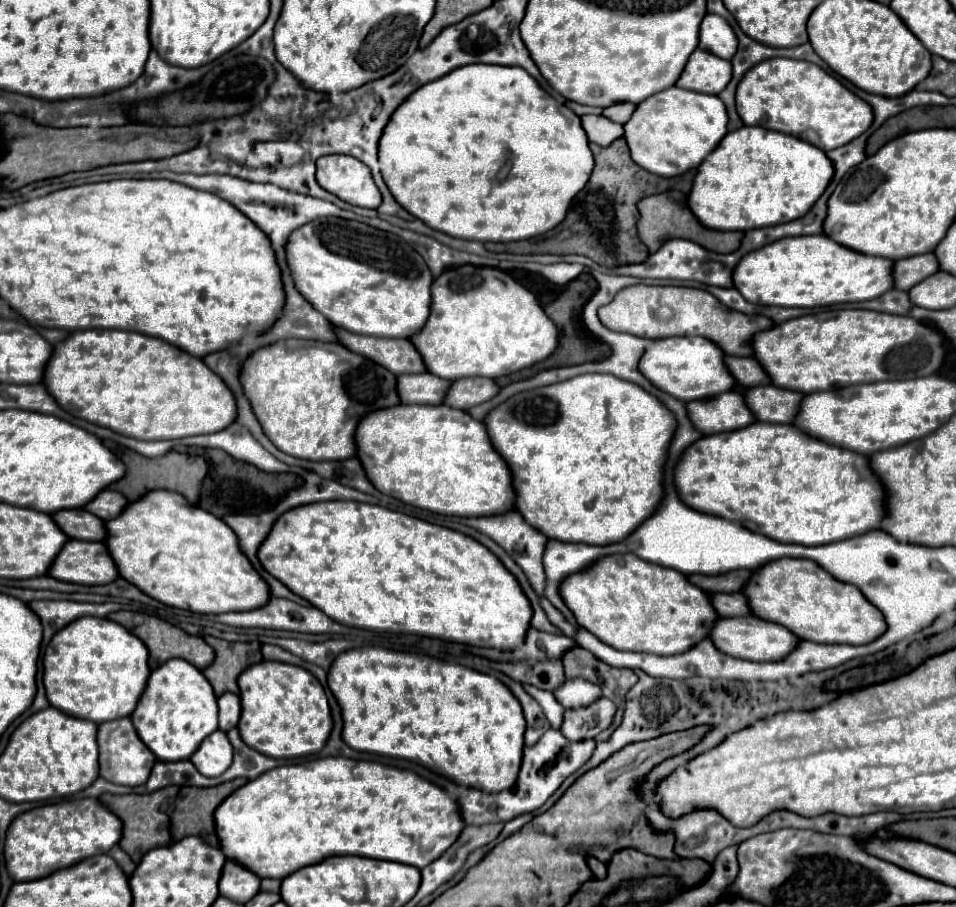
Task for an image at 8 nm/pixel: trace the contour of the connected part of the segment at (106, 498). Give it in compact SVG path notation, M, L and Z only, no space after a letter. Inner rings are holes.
M104 489L102 493L96 495L96 499L86 503L84 509L94 515L100 515L102 521L108 521L108 519L114 519L116 515L120 515L124 507L126 507L124 495L120 495L118 491ZM116 509L120 509L120 511L116 511Z

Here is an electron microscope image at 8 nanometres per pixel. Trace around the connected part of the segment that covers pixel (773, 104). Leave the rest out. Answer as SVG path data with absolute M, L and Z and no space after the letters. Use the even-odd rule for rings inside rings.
M766 59L754 65L738 83L736 109L746 125L794 135L822 151L842 147L872 125L872 109L838 79L814 63L796 59Z

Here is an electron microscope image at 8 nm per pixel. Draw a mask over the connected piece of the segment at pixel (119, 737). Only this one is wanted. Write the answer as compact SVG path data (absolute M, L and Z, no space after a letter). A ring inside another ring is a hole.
M130 717L114 719L110 723L100 723L98 725L98 751L100 751L100 777L106 781L112 779L116 785L144 785L154 763L156 755L150 753L150 749L138 739L138 733L134 731L134 725Z

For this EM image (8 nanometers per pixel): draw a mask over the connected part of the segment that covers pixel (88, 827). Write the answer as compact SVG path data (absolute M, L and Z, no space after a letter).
M84 797L30 809L14 819L6 835L4 859L14 881L42 879L86 857L108 853L122 837L122 821L98 799Z

